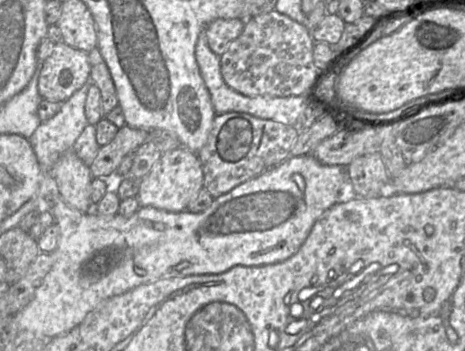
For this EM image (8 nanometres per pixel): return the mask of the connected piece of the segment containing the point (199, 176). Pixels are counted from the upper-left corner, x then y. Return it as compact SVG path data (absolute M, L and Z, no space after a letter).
M184 147L167 151L153 164L150 172L139 181L137 199L142 207L168 212L182 212L203 188L203 170L198 155Z

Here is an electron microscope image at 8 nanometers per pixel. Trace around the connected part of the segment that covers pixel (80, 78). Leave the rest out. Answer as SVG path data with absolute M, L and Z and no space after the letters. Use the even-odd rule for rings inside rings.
M64 42L55 43L38 78L42 99L63 103L86 83L91 83L88 53Z

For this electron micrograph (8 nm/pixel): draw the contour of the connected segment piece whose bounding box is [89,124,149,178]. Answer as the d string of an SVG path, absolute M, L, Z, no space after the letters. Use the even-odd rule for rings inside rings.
M123 125L108 144L99 148L97 156L89 166L92 176L99 178L115 172L123 157L134 153L147 140L148 134L147 130Z

